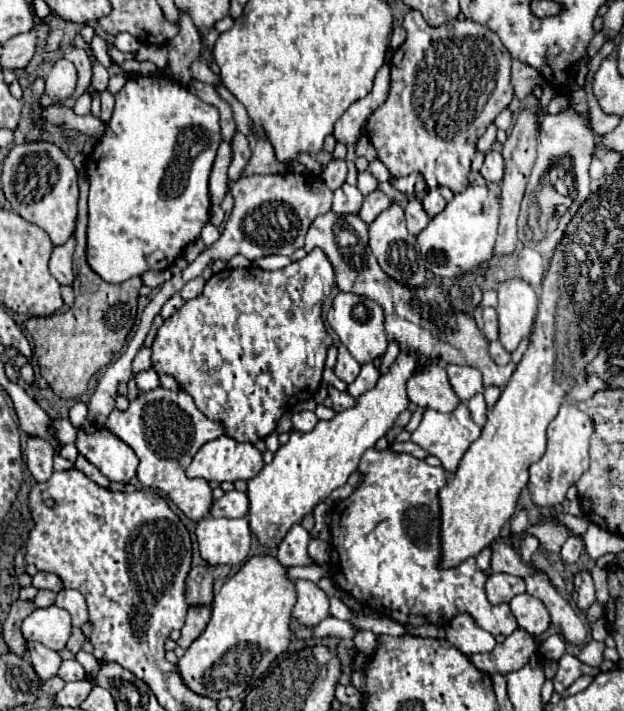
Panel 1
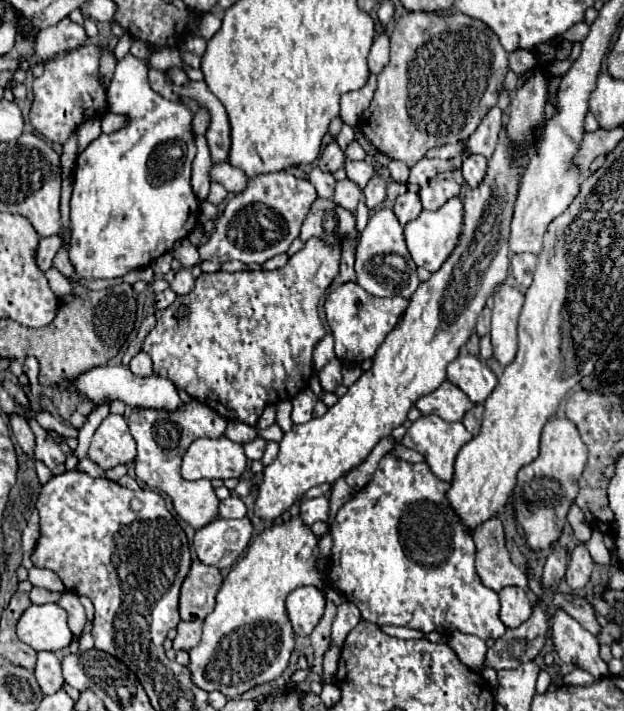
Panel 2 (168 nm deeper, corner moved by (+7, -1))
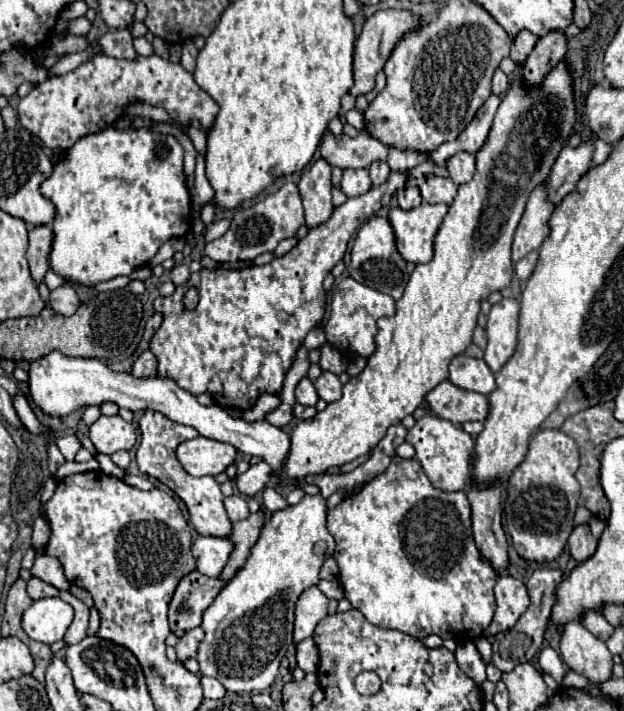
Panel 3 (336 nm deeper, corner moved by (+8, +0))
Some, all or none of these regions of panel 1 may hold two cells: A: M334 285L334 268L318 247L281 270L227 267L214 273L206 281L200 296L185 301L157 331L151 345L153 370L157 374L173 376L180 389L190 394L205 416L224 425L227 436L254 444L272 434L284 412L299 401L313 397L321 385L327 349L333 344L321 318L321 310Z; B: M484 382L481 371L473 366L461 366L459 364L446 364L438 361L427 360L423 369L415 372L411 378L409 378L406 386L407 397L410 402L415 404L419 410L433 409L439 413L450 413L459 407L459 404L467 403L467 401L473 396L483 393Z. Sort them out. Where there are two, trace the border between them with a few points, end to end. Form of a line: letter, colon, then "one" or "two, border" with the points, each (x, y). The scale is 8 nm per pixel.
A: one
B: two, border (445, 365), (444, 370), (450, 386), (462, 402)

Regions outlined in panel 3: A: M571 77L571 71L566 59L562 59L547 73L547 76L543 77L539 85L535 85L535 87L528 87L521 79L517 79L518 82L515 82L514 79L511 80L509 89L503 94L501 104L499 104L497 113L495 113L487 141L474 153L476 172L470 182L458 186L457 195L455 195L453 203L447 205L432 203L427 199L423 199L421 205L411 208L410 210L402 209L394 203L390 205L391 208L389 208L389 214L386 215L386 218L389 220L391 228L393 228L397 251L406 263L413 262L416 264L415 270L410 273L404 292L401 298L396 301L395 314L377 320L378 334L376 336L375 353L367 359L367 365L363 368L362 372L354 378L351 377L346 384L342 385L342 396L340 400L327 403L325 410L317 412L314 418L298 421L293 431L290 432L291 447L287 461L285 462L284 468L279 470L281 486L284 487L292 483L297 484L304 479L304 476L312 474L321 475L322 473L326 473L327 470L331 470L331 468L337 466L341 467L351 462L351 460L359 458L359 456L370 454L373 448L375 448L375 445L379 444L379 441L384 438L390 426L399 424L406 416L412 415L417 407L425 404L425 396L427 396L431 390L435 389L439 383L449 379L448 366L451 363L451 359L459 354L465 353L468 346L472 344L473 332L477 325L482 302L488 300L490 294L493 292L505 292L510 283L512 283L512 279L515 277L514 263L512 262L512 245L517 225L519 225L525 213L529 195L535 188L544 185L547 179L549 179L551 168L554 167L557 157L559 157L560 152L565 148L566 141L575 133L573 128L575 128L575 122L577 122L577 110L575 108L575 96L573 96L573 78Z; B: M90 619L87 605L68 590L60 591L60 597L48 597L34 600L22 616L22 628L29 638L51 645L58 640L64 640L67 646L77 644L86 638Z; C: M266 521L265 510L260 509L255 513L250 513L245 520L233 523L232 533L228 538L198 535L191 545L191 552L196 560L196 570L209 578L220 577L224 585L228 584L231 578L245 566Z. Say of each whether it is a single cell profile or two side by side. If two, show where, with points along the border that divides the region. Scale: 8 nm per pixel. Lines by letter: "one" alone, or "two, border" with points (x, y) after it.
A: two, border (449, 205), (432, 239), (432, 255), (426, 262), (416, 264)
B: two, border (59, 597), (73, 608), (73, 617), (62, 636), (63, 638)
C: two, border (230, 537), (232, 549), (228, 560), (220, 571), (220, 576)

